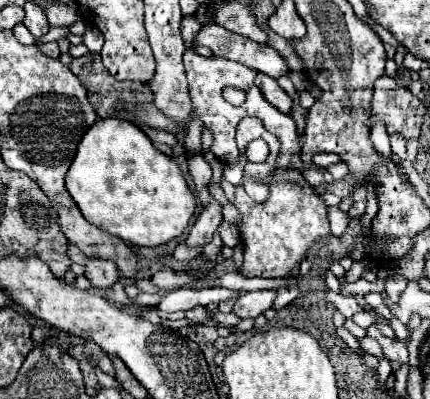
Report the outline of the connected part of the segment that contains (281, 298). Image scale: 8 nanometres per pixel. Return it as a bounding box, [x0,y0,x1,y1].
[274,287,300,309]

